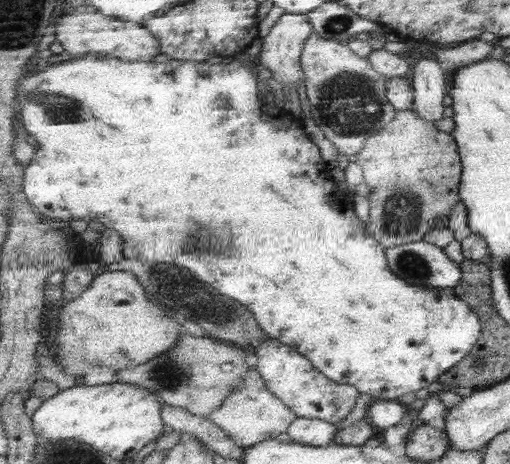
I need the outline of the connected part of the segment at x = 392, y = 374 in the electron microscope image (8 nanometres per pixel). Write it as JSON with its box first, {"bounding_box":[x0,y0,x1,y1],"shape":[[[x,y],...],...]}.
{"bounding_box":[19,55,483,401],"shape":[[[85,55],[85,57],[81,57],[81,59],[64,57],[62,62],[50,62],[49,67],[47,67],[45,71],[38,71],[34,68],[34,71],[30,71],[21,79],[21,83],[19,83],[19,103],[21,109],[20,118],[24,123],[24,127],[39,143],[39,149],[37,149],[37,155],[33,163],[26,169],[25,189],[29,201],[39,213],[47,219],[68,222],[75,221],[75,219],[82,219],[91,226],[97,225],[99,227],[108,227],[116,230],[126,242],[124,246],[124,258],[127,260],[135,259],[151,262],[153,264],[176,264],[177,266],[187,267],[191,269],[191,271],[195,271],[197,277],[201,277],[203,281],[214,286],[220,293],[243,303],[250,312],[253,312],[255,316],[257,316],[257,320],[259,320],[262,329],[268,333],[271,338],[281,340],[283,344],[289,345],[291,348],[302,352],[303,355],[311,359],[315,367],[318,367],[325,375],[330,376],[331,379],[341,384],[351,384],[352,386],[358,387],[359,391],[362,391],[363,394],[373,395],[376,399],[400,401],[403,395],[409,395],[409,393],[415,394],[417,391],[421,391],[421,389],[433,385],[435,381],[439,382],[439,378],[445,375],[447,371],[451,371],[452,367],[461,363],[463,359],[474,350],[474,347],[478,346],[479,341],[483,338],[483,321],[479,319],[479,315],[471,308],[471,305],[466,303],[465,300],[460,299],[453,290],[418,287],[411,282],[407,282],[405,279],[399,278],[399,275],[391,270],[391,265],[387,257],[388,247],[385,247],[379,239],[375,238],[375,235],[371,234],[371,230],[368,227],[369,223],[363,222],[363,219],[359,218],[357,211],[355,211],[354,197],[348,196],[344,190],[340,189],[339,184],[335,183],[333,178],[331,178],[329,162],[323,159],[323,153],[321,153],[319,145],[317,145],[317,143],[309,137],[307,131],[305,131],[305,121],[286,111],[281,113],[271,111],[261,99],[261,88],[259,87],[257,74],[239,60],[233,60],[233,62],[228,65],[224,65],[223,63],[213,65],[213,63],[209,62],[185,60],[174,60],[172,63],[158,63],[157,61],[131,62],[111,55]]]}

